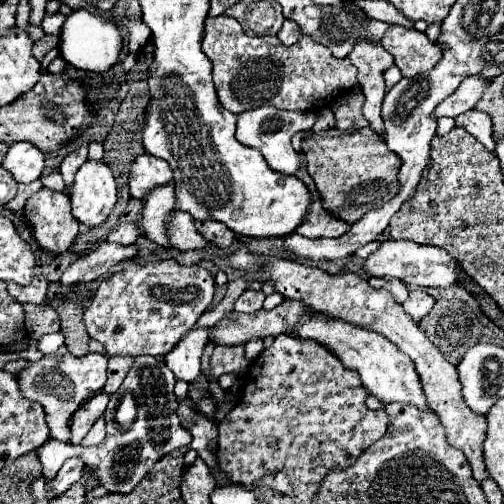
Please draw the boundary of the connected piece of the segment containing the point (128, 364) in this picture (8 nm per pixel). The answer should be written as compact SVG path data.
M120 356L120 358L110 358L108 362L110 362L110 364L108 364L110 376L108 376L108 380L106 380L104 392L114 394L114 392L120 388L120 384L122 384L124 376L128 374L128 370L132 368L134 358L132 358L132 356Z

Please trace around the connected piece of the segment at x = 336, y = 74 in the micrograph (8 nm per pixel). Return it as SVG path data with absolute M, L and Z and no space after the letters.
M230 16L206 18L202 50L214 64L212 76L218 100L232 114L262 104L272 104L280 110L318 112L358 84L352 62L334 58L328 48L312 42L312 38L304 36L294 46L284 48L276 36L248 36Z

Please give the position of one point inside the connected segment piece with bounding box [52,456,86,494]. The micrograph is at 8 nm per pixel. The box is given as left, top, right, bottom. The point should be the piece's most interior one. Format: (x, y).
(71, 472)

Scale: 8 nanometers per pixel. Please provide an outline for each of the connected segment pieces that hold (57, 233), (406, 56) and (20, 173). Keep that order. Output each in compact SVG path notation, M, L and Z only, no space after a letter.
M48 188L26 200L26 218L34 226L36 242L48 252L66 252L78 236L78 220L70 212L70 198Z
M390 26L382 38L382 46L396 58L402 76L426 74L442 58L440 46L430 42L424 32L404 26Z
M18 142L8 148L2 168L12 172L16 182L30 184L40 178L46 166L44 160L46 160L46 154L40 152L36 146L32 146L30 142Z

